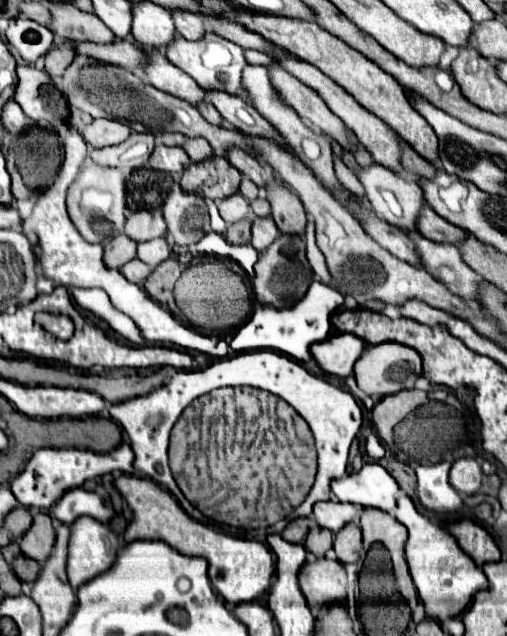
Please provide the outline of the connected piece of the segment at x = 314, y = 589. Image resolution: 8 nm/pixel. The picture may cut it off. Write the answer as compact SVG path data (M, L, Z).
M321 557L313 563L307 563L299 573L299 585L309 607L323 609L337 603L343 605L347 601L347 575L339 561Z

